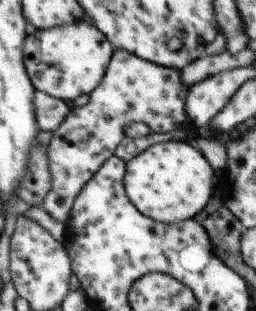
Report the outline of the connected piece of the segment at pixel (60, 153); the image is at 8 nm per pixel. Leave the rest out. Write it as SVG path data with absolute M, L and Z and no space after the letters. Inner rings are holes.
M124 49L113 51L106 74L89 94L89 102L74 107L53 132L47 146L53 183L41 207L54 220L66 225L81 186L114 155L125 137L125 128L133 122L144 123L154 132L192 127L185 103L188 90L178 69L160 66Z

